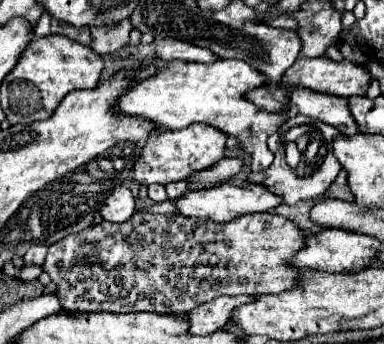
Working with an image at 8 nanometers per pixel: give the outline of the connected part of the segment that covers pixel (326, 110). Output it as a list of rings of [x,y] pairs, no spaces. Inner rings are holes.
[[[293,89],[291,101],[293,101],[293,105],[297,105],[301,115],[329,123],[343,133],[357,133],[359,131],[357,123],[353,121],[353,115],[349,111],[345,97],[315,93],[309,89]]]

